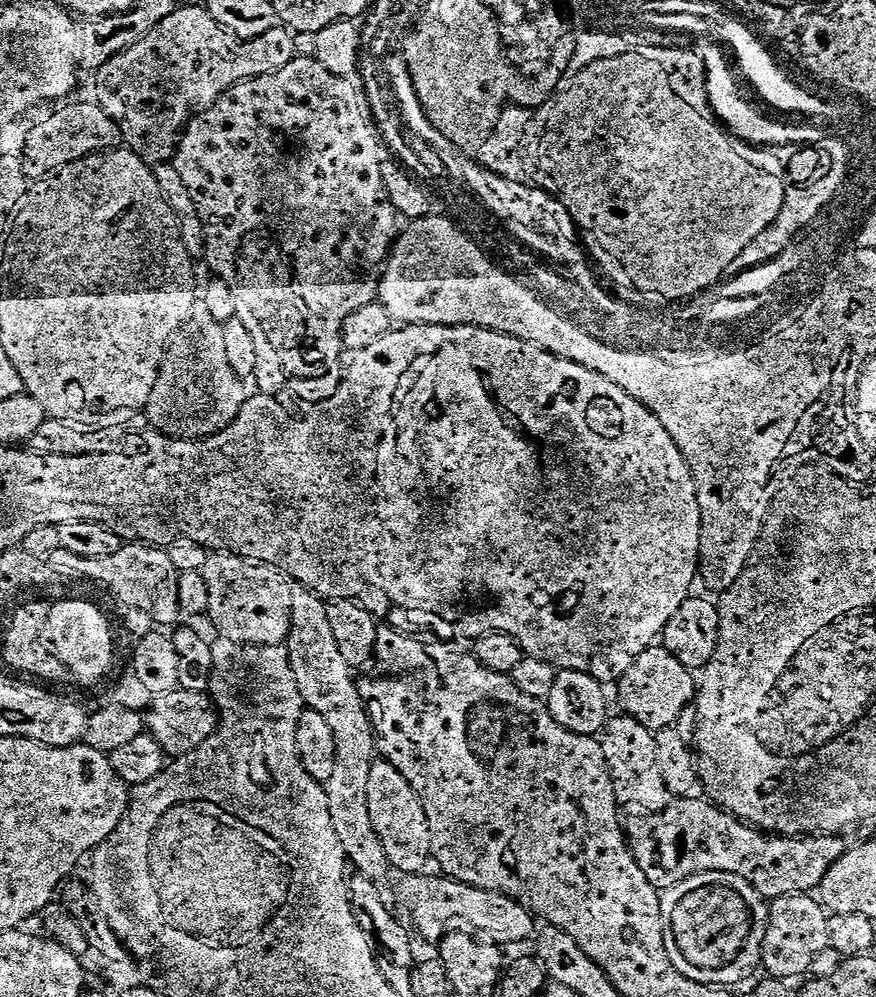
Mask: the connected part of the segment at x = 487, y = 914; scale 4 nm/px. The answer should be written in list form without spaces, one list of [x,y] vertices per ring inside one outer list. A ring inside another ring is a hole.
[[[407,873],[404,878],[404,894],[410,898],[411,921],[419,937],[421,934],[426,941],[438,944],[450,934],[460,933],[469,935],[469,939],[494,951],[526,940],[531,941],[535,937],[537,919],[516,900],[501,892],[470,887],[442,874],[429,874]]]

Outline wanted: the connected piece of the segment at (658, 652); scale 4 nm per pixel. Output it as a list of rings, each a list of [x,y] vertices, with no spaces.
[[[656,646],[645,647],[643,654],[627,665],[629,668],[620,680],[620,704],[624,707],[621,708],[623,715],[633,716],[651,732],[657,733],[660,728],[677,723],[682,710],[695,701],[698,680],[693,669],[682,666],[682,662],[678,662],[668,648],[652,647]]]

